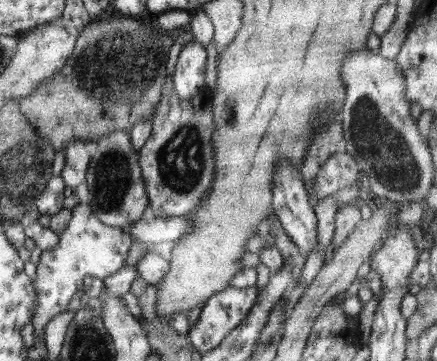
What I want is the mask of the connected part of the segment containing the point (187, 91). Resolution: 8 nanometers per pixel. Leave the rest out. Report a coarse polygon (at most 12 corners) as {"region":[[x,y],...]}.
{"region":[[185,43],[173,73],[180,99],[205,88],[206,47]]}

